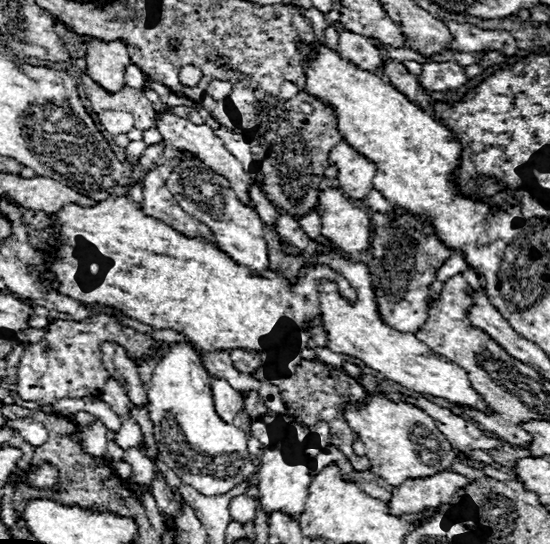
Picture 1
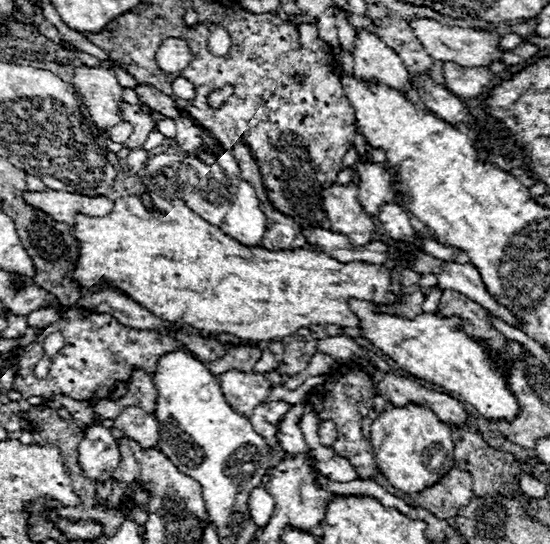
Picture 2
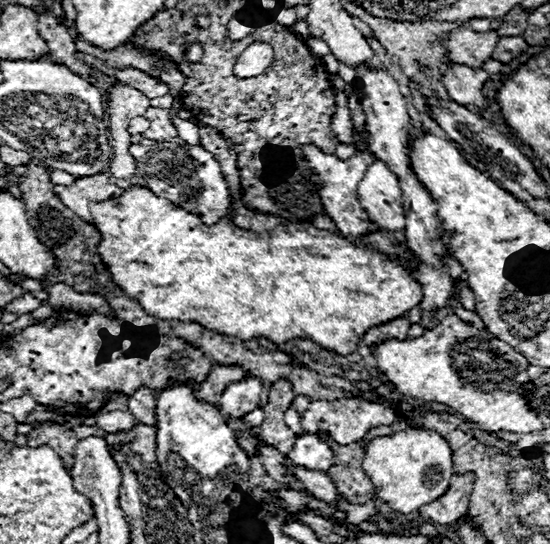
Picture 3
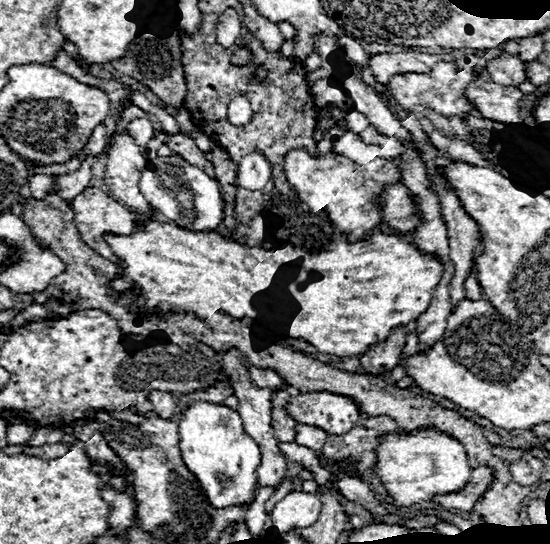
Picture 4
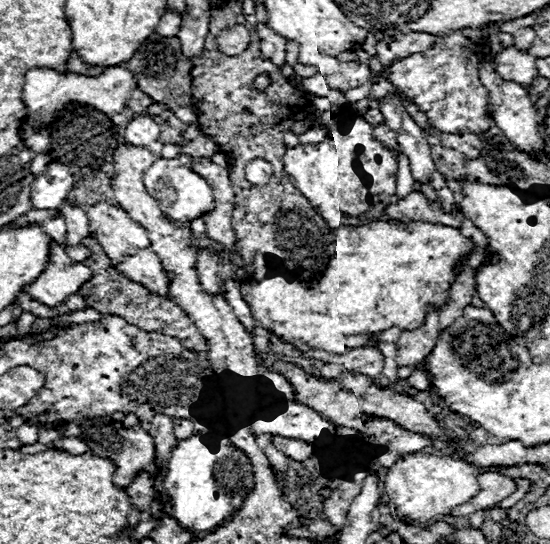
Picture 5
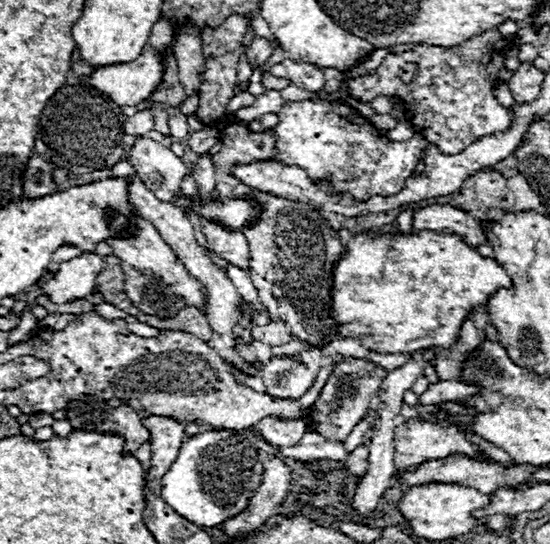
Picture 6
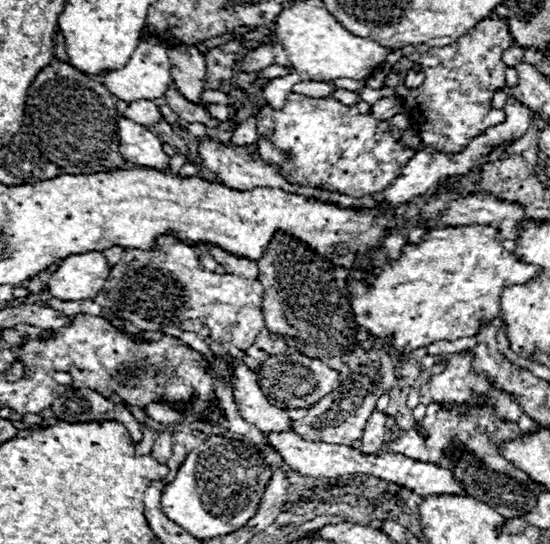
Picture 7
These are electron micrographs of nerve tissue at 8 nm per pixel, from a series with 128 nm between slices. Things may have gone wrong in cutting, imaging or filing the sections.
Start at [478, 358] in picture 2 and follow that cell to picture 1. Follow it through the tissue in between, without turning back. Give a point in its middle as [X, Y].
[356, 329]

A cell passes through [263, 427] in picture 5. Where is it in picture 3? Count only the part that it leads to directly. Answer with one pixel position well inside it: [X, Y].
[349, 420]

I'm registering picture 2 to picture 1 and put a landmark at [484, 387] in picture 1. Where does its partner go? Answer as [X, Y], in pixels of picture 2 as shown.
[486, 369]

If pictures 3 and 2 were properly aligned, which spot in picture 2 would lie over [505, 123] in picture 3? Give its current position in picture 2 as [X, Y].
[516, 117]

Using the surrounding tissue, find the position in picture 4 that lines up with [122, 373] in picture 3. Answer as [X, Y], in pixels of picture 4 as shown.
[107, 380]

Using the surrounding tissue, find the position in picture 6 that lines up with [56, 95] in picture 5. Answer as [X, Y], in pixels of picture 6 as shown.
[62, 88]

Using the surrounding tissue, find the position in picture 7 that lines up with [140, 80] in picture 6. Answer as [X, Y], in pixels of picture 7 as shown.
[131, 74]

